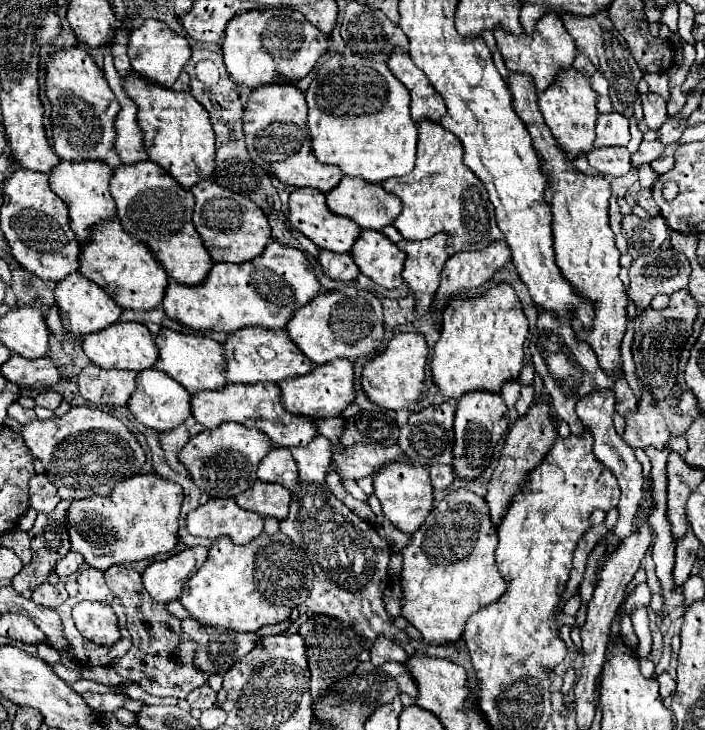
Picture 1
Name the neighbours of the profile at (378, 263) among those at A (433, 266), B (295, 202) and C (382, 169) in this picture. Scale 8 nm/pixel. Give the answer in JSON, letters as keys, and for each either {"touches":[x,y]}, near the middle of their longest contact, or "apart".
{"A":{"touches":[403,264]},"B":{"touches":[354,241]},"C":"apart"}

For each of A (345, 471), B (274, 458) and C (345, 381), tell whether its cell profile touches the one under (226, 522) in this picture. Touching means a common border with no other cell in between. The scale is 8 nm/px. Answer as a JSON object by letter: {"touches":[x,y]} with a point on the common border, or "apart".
{"A":"apart","B":"apart","C":"apart"}

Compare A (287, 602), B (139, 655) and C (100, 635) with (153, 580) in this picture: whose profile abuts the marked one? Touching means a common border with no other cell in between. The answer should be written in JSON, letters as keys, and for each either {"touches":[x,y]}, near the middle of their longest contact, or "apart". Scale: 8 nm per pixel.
{"A":{"touches":[193,574]},"B":{"touches":[149,594]},"C":"apart"}

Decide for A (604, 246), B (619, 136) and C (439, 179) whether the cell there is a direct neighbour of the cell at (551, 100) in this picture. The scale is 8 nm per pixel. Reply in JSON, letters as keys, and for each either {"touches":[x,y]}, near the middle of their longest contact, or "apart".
{"A":{"touches":[550,131]},"B":{"touches":[595,130]},"C":"apart"}

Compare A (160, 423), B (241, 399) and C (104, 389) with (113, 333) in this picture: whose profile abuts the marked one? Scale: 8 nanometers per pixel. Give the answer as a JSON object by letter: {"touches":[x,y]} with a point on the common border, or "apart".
{"A":{"touches":[145,368]},"B":"apart","C":{"touches":[114,368]}}

